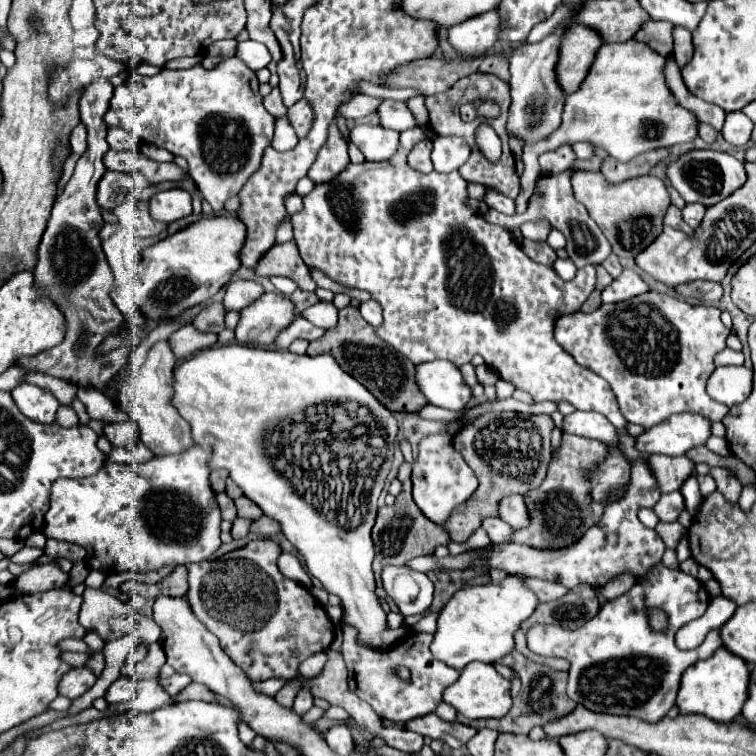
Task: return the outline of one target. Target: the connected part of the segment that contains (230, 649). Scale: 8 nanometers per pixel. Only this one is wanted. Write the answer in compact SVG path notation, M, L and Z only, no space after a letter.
M258 539L218 559L188 565L188 601L192 605L192 611L196 613L196 619L202 621L204 627L220 639L224 653L254 681L272 677L290 681L292 677L296 677L300 661L314 653L326 651L334 641L336 627L322 609L322 605L310 595L310 591L304 585L286 579L280 573L280 553L282 551L278 543L270 539Z

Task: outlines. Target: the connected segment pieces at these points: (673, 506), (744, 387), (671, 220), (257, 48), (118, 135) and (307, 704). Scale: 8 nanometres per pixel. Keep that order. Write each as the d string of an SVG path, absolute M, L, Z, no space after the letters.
M680 491L662 495L660 501L654 505L654 511L656 511L656 515L660 517L660 521L666 521L666 523L676 521L682 509L684 509L684 499L682 499Z
M716 367L706 391L712 399L732 407L744 401L752 389L752 371L746 367Z
M670 205L668 211L666 211L666 217L664 217L664 225L670 225L674 229L680 229L680 231L686 231L686 233L692 233L692 229L684 223L682 219L682 211L676 207L676 205Z
M252 39L238 43L236 57L240 57L252 71L260 71L262 67L266 67L272 61L266 45L264 43L256 43Z
M108 129L106 137L110 149L114 151L138 151L140 141L136 141L130 133L124 133L124 129Z
M300 691L300 693L296 695L296 699L294 699L294 707L292 707L292 709L294 709L298 715L304 715L304 713L312 707L312 701L314 701L312 695L308 695L306 691Z

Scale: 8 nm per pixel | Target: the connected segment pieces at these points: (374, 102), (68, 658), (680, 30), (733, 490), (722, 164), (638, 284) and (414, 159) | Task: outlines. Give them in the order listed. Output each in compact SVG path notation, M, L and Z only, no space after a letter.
M358 93L356 97L348 99L342 107L340 107L340 113L346 117L346 119L358 119L358 117L364 117L372 111L376 111L376 107L380 105L382 97L370 97L370 95L364 95L364 93Z
M64 651L64 653L60 655L60 659L62 659L64 663L68 663L68 665L72 665L72 667L80 667L80 665L86 663L88 655L86 655L86 653L68 653L68 651Z
M680 25L674 27L674 37L676 37L676 49L674 49L674 57L678 61L678 65L686 65L692 57L692 33Z
M718 467L710 469L710 475L714 477L718 491L726 497L726 501L736 503L740 497L740 491L742 491L742 485L738 483L738 479L728 469L718 469Z
M690 149L684 155L680 155L676 161L668 163L666 179L682 195L686 203L702 203L710 207L726 199L738 187L742 187L742 183L746 181L746 171L744 165L730 153L712 151L712 149Z
M624 269L618 279L614 279L604 291L602 291L602 303L618 303L626 301L630 297L636 297L640 293L646 293L648 285L640 279L638 273L632 269Z
M424 139L420 143L414 145L414 149L408 155L408 165L420 173L430 173L432 171L432 159L430 159L430 151L432 151L432 141Z

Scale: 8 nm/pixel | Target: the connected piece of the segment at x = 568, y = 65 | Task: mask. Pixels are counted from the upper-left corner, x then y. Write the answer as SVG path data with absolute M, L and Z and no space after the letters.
M578 23L564 29L560 41L560 61L556 63L556 83L566 95L580 87L600 45L602 41L594 29Z

